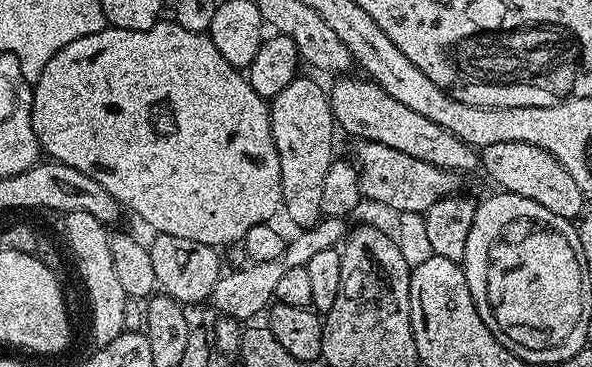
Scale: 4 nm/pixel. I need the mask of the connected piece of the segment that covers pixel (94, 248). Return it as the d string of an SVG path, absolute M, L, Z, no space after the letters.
M88 211L67 213L64 221L66 221L66 245L74 256L78 277L86 288L86 301L90 304L90 333L95 341L93 344L101 347L115 341L127 328L128 298L124 287L120 287L120 279L116 276L116 266L112 264L112 251L108 248L110 233L107 226Z

